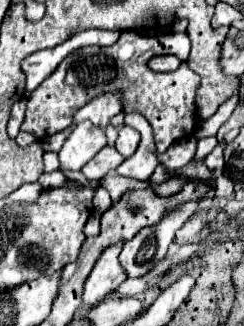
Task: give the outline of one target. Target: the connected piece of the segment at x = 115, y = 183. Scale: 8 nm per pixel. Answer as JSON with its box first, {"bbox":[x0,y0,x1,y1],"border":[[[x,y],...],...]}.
{"bbox":[97,174,148,202],"border":[[[108,174],[104,180],[98,182],[97,188],[106,188],[110,192],[112,201],[117,202],[126,190],[136,190],[136,188],[144,188],[144,186],[148,186],[148,184],[146,182],[136,182],[132,178],[122,178],[118,174]]]}

